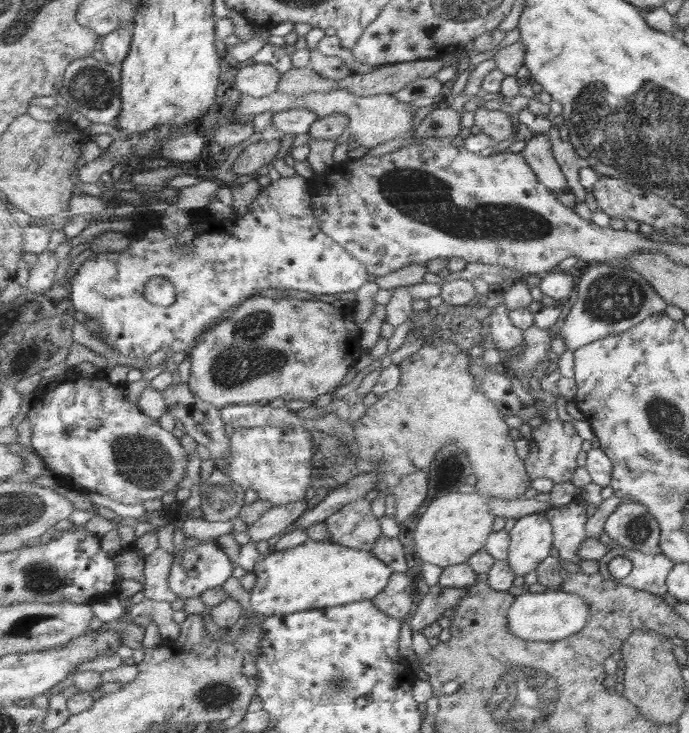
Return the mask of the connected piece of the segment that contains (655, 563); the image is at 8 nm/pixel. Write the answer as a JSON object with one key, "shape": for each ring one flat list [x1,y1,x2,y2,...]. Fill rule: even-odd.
{"shape":[[608,548,606,554,598,561,597,573,605,580,611,579,607,570,609,561,617,556,627,557,631,561,631,572,617,582,635,590,663,596,666,593,667,574,673,567,672,560,660,553,642,554,627,548]]}

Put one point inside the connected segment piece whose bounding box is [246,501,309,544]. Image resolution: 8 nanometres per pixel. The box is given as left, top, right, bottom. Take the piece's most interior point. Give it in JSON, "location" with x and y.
{"location":[277,520]}

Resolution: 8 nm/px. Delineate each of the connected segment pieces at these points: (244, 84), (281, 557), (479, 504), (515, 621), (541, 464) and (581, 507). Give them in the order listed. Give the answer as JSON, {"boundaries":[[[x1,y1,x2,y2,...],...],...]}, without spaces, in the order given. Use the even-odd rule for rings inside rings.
{"boundaries":[[[256,64,239,69,234,86,241,94,253,97,270,96,278,91,279,72,269,64]],[[311,538,295,548,274,551,257,564,253,574,258,582,250,593,251,608,257,615,269,617,373,601,385,591,393,570,372,552]],[[454,492,435,499,435,502,427,508,427,512,420,518,414,530,416,545,416,557,425,563,437,565,442,569,453,564,467,563,477,552,482,551,493,532,495,516,491,514,491,508,483,494,479,492,461,493]],[[528,590,520,594,510,611,510,629,522,643,545,644,566,639,588,622,589,604,582,596,561,591]],[[537,419,531,427,530,438,527,440,529,444,525,459,527,476,532,479,548,478,554,484,571,480,573,470,576,468,575,458,577,458,577,452,580,450,581,441,571,423,559,419]],[[575,497,562,507,553,507,543,512,544,516,554,526,554,548,559,559,579,565,582,560,577,556,577,550,586,538,585,502]]]}

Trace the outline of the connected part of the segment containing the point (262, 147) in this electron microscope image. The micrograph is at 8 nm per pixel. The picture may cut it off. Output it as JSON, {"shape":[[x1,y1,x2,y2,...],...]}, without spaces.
{"shape":[[274,139,270,142,263,140,247,146,239,154,229,171,236,173,237,176,251,176,252,174,253,178,257,178,264,172,265,166,275,159,282,148,281,144,281,139]]}

